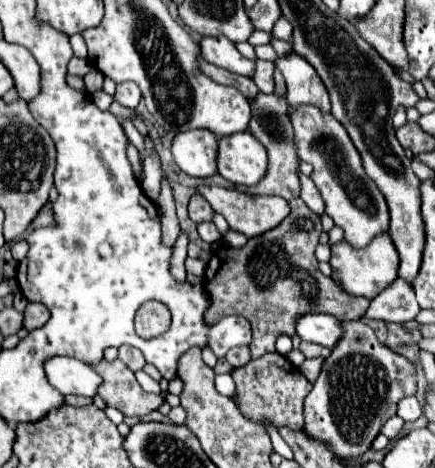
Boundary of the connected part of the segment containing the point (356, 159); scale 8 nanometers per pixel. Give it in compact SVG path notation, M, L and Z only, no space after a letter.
M314 107L290 109L290 119L296 133L298 157L314 167L312 181L320 189L326 201L326 213L334 219L338 227L344 229L344 239L354 247L364 247L382 231L388 231L388 209L382 191L366 175L362 157L348 137L342 123L332 115L324 115Z

